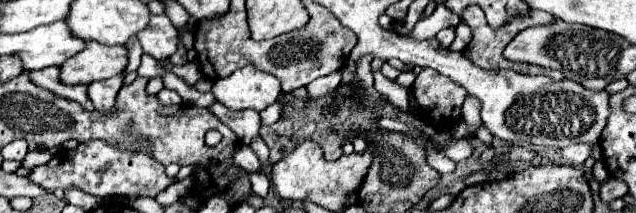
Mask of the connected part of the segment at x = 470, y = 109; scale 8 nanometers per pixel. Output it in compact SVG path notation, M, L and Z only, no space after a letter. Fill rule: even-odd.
M468 95L468 99L464 101L464 121L468 125L468 133L466 133L466 139L472 139L476 129L482 125L482 119L480 119L480 101L476 101L476 97Z

